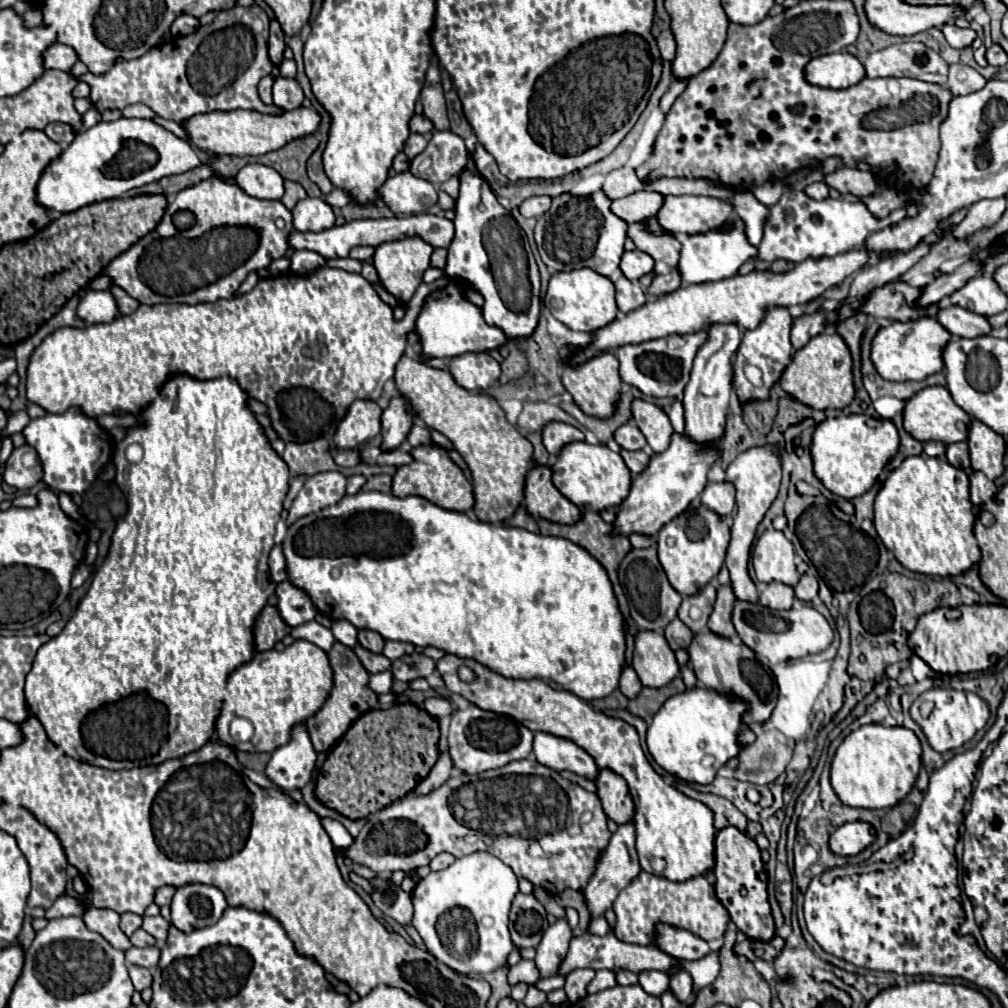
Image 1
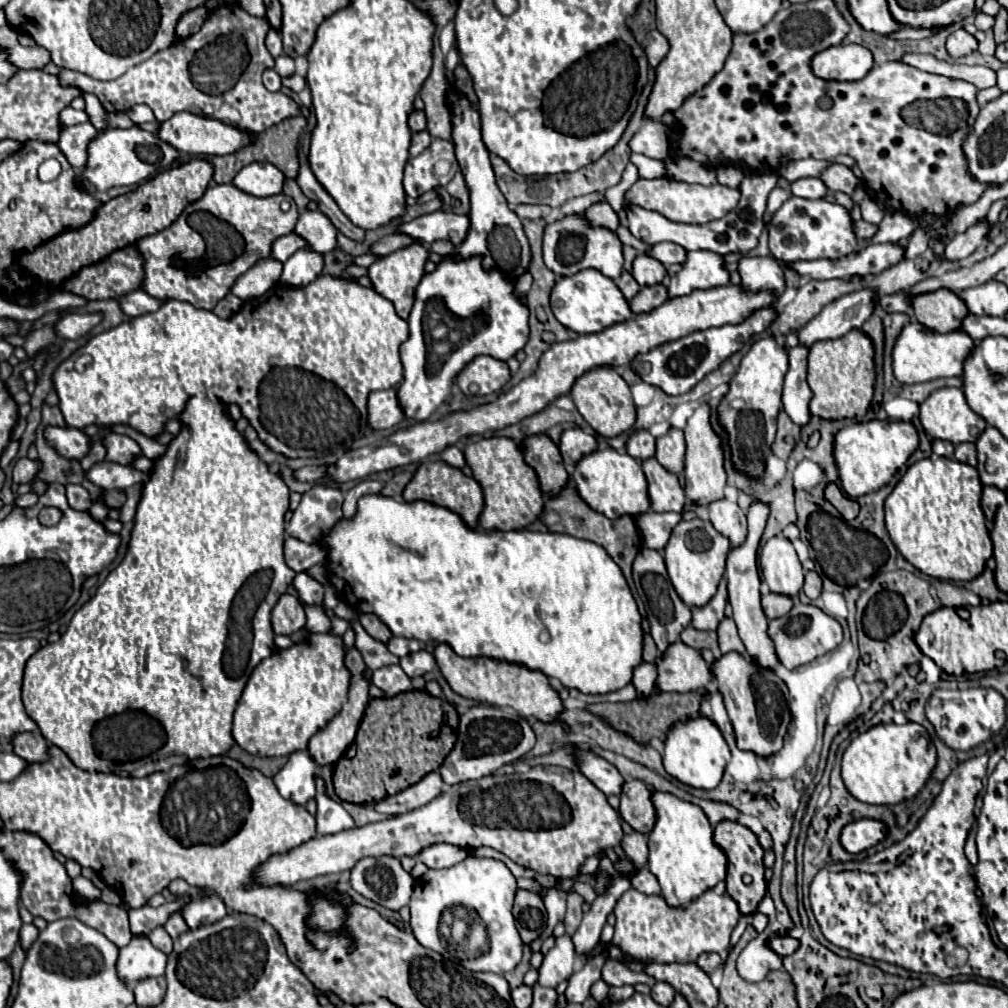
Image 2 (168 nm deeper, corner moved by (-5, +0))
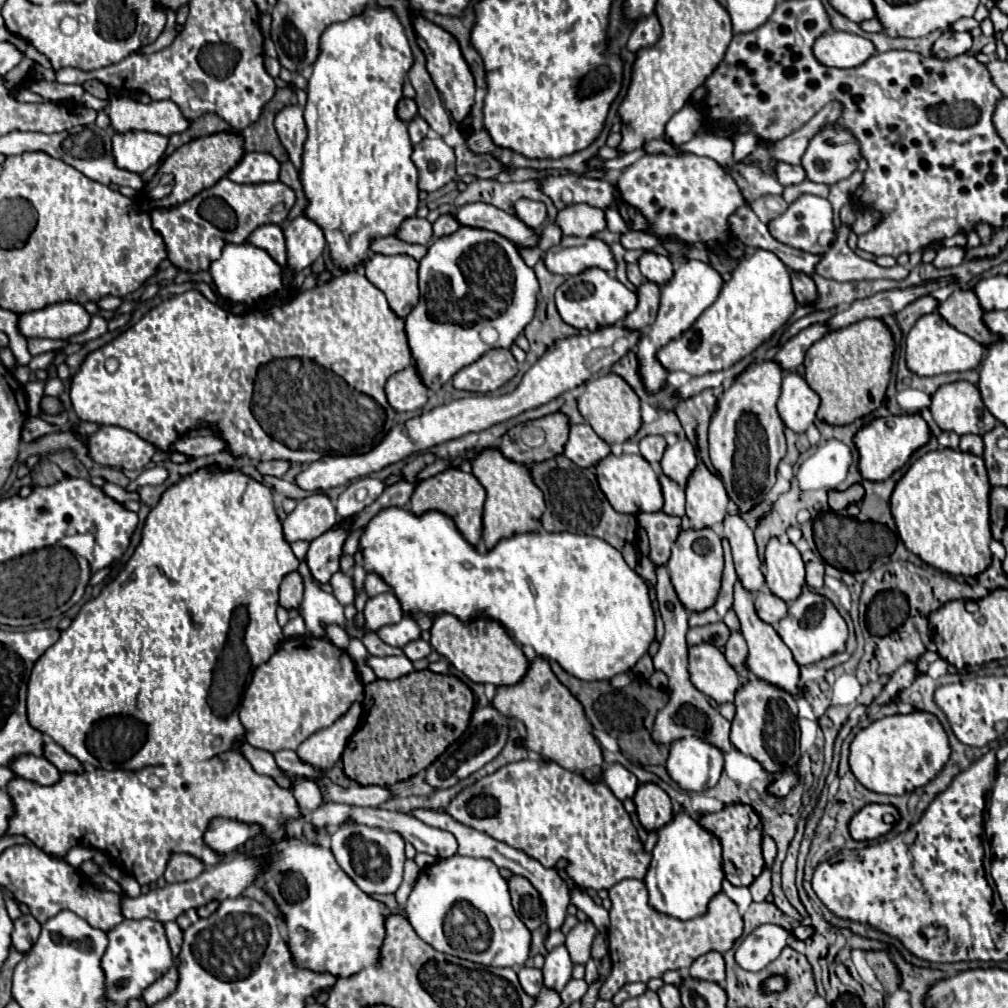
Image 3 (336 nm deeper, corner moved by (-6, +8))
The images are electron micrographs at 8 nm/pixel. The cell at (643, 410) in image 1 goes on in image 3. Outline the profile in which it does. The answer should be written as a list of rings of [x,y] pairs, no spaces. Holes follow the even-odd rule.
[[[678,437],[674,445],[668,445],[660,461],[664,475],[668,475],[670,479],[674,479],[680,485],[686,485],[688,475],[692,473],[696,463],[698,459],[696,459],[694,445],[686,437]]]

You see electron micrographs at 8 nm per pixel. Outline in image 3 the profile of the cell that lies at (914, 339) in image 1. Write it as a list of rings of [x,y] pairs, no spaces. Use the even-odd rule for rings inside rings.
[[[938,313],[922,315],[906,337],[906,367],[916,375],[940,375],[950,371],[968,371],[980,365],[984,347],[972,337],[948,325]]]

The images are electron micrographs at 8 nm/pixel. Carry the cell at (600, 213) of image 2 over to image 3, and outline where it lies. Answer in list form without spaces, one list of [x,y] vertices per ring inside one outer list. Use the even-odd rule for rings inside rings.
[[[572,205],[558,211],[556,223],[560,225],[564,235],[576,237],[592,237],[606,229],[606,215],[604,209],[588,207],[588,205]]]

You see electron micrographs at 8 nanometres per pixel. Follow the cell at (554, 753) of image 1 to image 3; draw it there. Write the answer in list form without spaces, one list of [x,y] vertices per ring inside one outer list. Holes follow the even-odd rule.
[[[612,763],[608,767],[602,769],[602,781],[610,787],[610,791],[622,801],[622,799],[630,799],[638,787],[638,779],[636,775],[632,775],[624,765],[620,763]]]

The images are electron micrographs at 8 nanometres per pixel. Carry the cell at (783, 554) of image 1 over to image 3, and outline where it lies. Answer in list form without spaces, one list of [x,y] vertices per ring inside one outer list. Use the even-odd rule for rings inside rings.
[[[772,537],[764,551],[766,583],[786,603],[794,601],[804,587],[804,562],[790,541]]]

